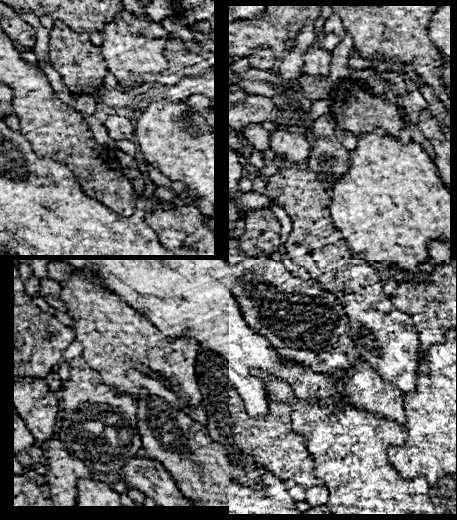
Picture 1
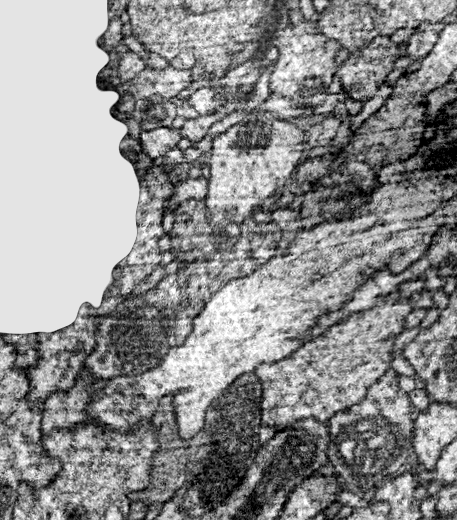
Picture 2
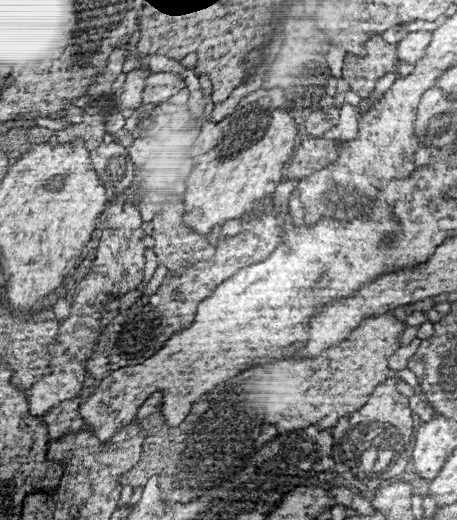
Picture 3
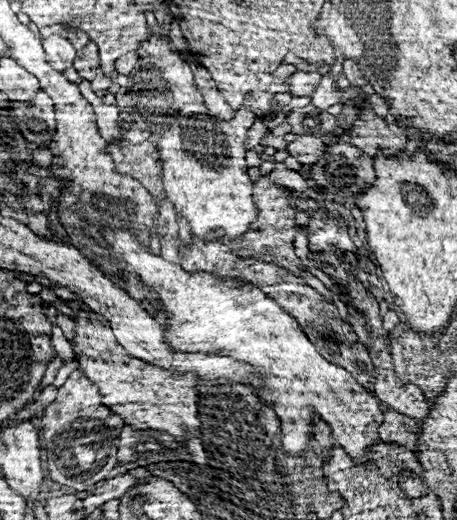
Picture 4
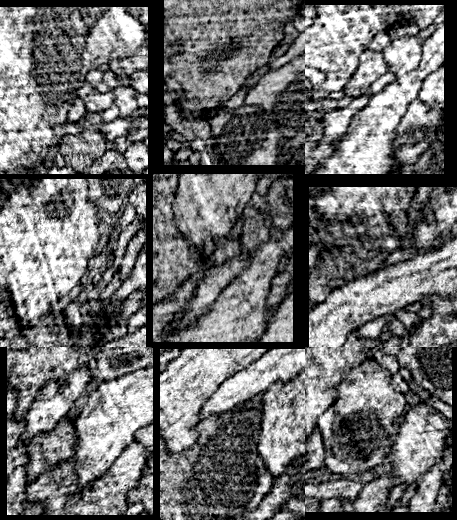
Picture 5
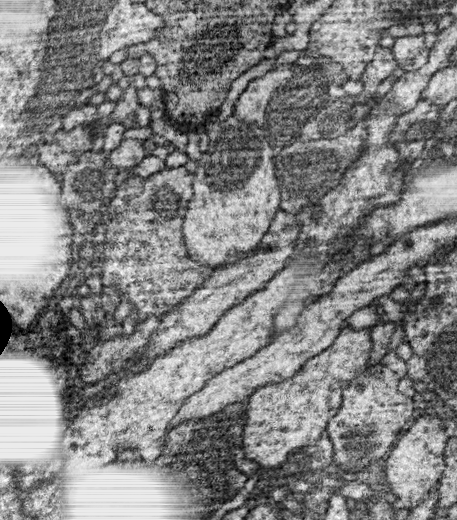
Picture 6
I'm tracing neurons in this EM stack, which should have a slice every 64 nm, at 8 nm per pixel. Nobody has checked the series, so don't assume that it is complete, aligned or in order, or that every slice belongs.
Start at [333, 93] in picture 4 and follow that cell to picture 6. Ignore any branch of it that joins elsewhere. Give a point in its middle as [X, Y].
[125, 110]

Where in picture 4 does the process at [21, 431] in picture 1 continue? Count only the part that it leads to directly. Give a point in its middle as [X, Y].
[10, 507]

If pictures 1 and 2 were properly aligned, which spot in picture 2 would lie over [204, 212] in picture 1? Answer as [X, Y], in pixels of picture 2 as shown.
[237, 221]

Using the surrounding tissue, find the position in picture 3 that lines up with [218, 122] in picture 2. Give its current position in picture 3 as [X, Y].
[214, 119]

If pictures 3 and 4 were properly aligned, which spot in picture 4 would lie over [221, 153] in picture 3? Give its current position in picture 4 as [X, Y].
[218, 155]

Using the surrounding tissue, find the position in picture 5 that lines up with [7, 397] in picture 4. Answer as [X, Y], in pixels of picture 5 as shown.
[440, 385]

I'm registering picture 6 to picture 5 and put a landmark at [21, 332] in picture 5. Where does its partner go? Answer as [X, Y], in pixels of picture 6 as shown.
[23, 331]

